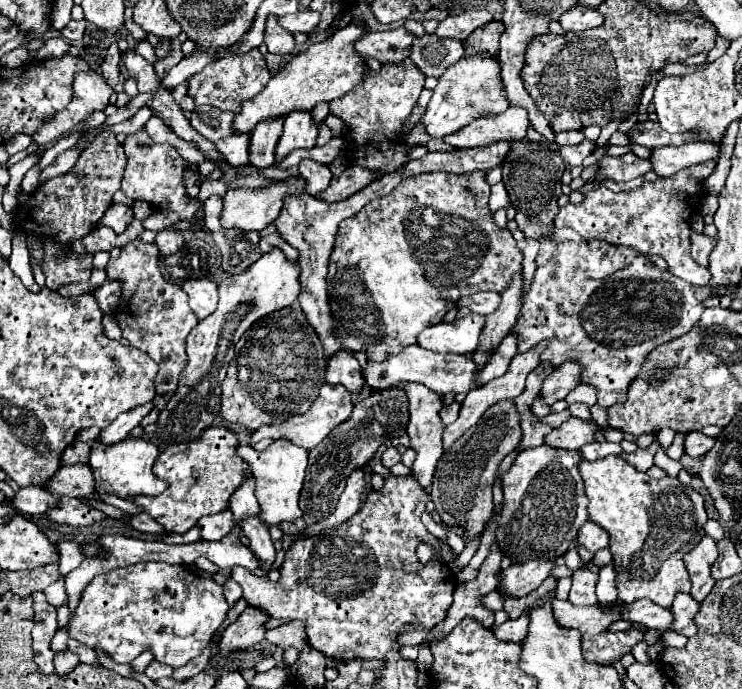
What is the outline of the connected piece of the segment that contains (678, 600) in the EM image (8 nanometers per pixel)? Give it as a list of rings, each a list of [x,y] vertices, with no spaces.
[[[677,593],[671,611],[675,613],[675,621],[671,625],[673,631],[685,635],[685,637],[695,637],[697,635],[697,625],[693,625],[693,617],[697,615],[697,609],[701,607],[699,601],[693,601],[689,593]]]

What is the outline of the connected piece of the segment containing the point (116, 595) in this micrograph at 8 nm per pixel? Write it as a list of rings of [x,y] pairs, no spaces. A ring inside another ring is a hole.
[[[137,563],[93,577],[93,581],[83,589],[77,609],[69,615],[67,633],[71,639],[87,647],[101,649],[117,663],[131,663],[141,651],[151,649],[157,661],[171,667],[183,667],[185,663],[201,655],[213,633],[225,621],[227,611],[229,605],[223,595],[223,587],[219,587],[213,579],[201,579],[183,565]]]

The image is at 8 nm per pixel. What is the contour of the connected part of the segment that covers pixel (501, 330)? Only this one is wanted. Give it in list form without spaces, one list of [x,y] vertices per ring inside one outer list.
[[[517,273],[513,277],[511,285],[501,293],[503,301],[501,301],[499,309],[485,317],[487,321],[485,321],[485,331],[483,331],[483,337],[481,337],[481,345],[473,353],[473,361],[477,361],[477,365],[483,365],[487,361],[491,351],[499,345],[499,341],[515,325],[517,315],[521,311],[521,303],[519,303],[521,287],[523,287],[523,277],[521,277],[521,273]]]

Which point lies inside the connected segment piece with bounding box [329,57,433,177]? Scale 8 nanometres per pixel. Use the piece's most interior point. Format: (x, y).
(374, 112)

